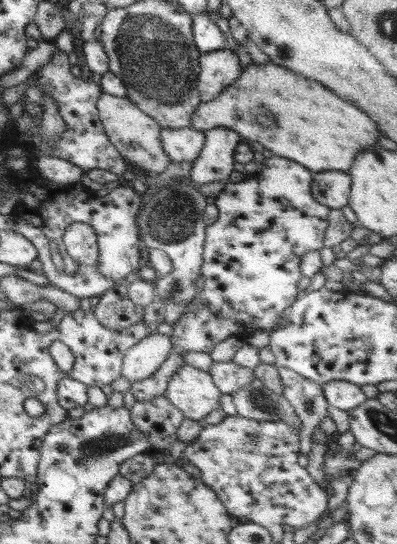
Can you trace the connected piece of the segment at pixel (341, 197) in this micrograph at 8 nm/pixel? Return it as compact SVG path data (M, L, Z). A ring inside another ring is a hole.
M343 171L313 172L311 193L314 200L330 209L347 206L350 199L351 179Z

